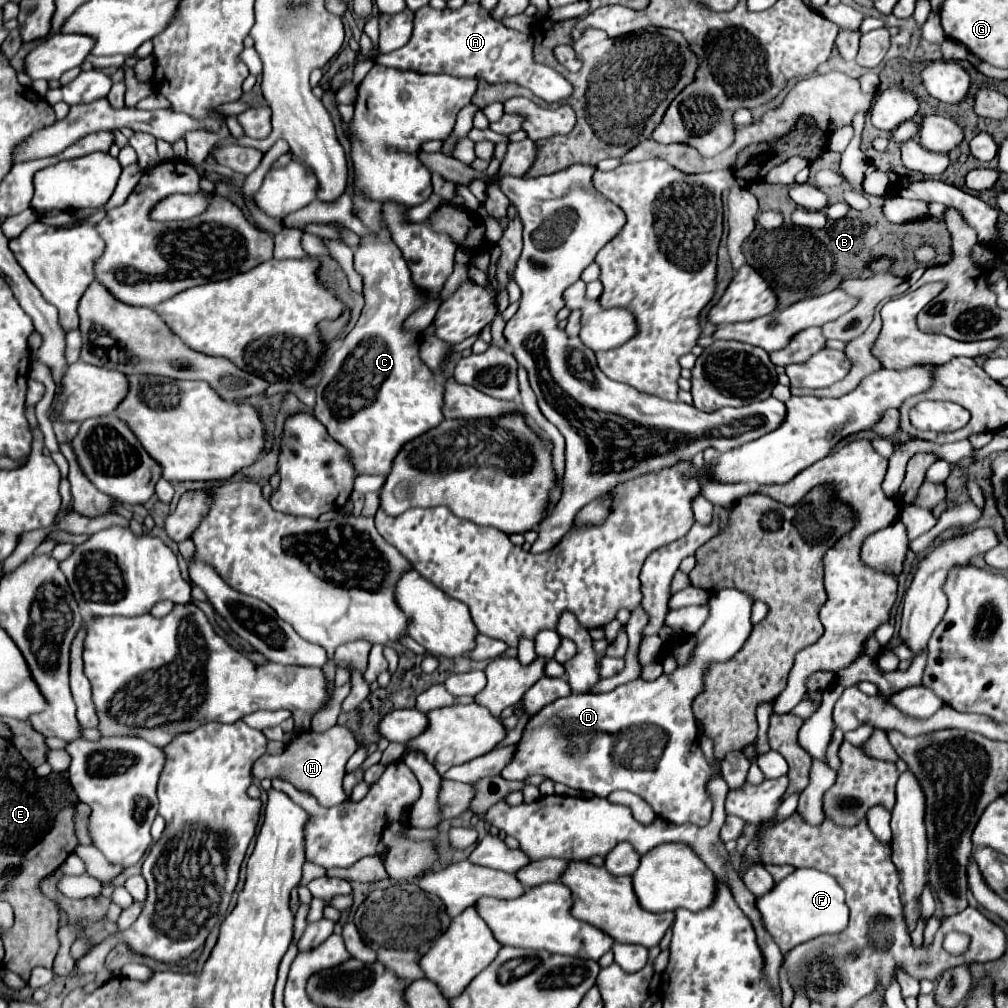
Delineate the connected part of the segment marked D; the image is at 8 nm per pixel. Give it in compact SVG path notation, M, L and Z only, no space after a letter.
M720 590L710 598L710 616L702 628L694 634L696 646L686 664L678 666L672 674L662 674L660 678L646 682L642 678L622 684L606 694L570 694L558 698L530 716L524 726L522 738L516 742L516 752L512 762L502 770L506 780L524 780L528 776L540 774L554 782L566 784L580 792L592 792L594 796L606 798L614 790L628 790L642 796L656 816L674 824L694 824L706 826L712 816L712 800L706 794L706 782L712 774L698 746L698 728L692 714L692 702L704 690L706 670L716 662L726 662L744 646L752 632L750 610L752 598L738 590Z

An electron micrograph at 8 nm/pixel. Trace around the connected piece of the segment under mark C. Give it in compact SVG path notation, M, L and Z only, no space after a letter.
M362 192L352 196L352 208L356 218L370 228L370 236L360 236L360 246L354 250L354 270L364 278L364 300L366 306L356 322L356 326L346 334L340 346L332 352L332 356L324 364L324 376L316 386L316 406L314 416L326 426L328 434L342 446L346 446L350 454L350 462L354 462L354 470L358 474L388 474L394 456L408 440L424 434L426 430L438 426L442 416L442 392L444 386L438 384L432 372L418 358L418 334L402 332L404 318L416 310L424 296L410 280L410 270L402 252L390 236L390 230L384 224L382 202L368 200Z

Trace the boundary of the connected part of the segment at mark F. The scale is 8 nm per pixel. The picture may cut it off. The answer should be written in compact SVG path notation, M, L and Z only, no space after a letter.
M796 868L790 876L776 882L774 890L766 892L764 898L756 898L756 908L764 928L782 952L820 934L840 932L848 924L848 906L842 888L832 876L814 868Z

